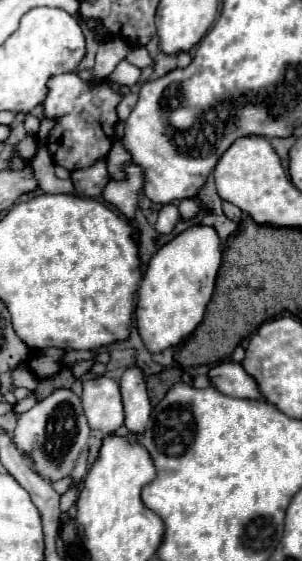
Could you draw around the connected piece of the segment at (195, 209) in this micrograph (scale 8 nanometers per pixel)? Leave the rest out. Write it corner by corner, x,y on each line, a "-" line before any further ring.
183,199
183,201
179,203
179,217
181,217
181,219
189,221
189,219
197,217
197,213
199,213
199,203
197,203
195,199

